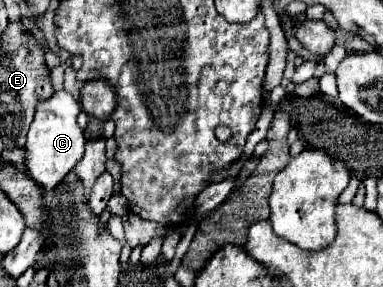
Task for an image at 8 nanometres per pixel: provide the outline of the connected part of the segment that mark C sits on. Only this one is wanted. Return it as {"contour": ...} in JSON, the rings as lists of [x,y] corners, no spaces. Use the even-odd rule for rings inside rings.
{"contour":[[[65,90],[53,92],[51,98],[41,98],[37,102],[35,118],[27,132],[27,172],[29,176],[43,186],[45,190],[53,190],[61,178],[81,160],[85,136],[77,124],[77,114],[81,112],[79,102]]]}

